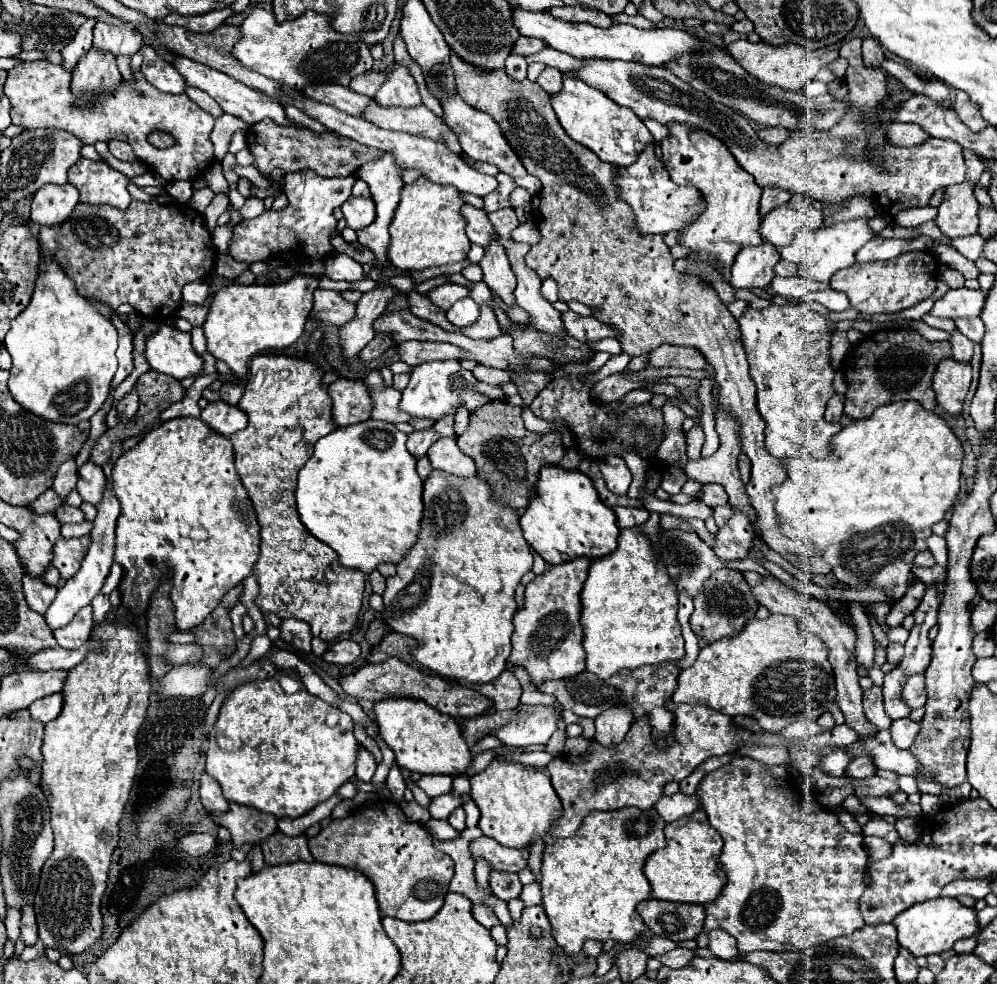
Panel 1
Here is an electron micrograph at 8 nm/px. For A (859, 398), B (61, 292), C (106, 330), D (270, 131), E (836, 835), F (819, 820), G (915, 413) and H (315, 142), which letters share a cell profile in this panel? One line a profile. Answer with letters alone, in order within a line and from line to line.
A
B C
D H
E F
G

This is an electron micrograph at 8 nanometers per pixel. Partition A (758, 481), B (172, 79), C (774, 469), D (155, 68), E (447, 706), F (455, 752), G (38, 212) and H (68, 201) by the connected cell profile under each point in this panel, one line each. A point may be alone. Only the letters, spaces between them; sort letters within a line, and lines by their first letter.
A C
B D
E
F
G H

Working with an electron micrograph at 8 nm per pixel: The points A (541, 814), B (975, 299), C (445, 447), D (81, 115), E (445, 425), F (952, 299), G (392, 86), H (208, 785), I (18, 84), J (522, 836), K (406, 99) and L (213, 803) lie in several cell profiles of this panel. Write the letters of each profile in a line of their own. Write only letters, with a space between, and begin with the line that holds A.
A J
B F
C
D I
E
G K
H L

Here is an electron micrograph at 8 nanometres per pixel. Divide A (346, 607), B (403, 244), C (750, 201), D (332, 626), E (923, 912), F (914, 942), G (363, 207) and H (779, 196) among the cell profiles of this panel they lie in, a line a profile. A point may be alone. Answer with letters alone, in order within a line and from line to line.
A D
B
C
E F
G
H

